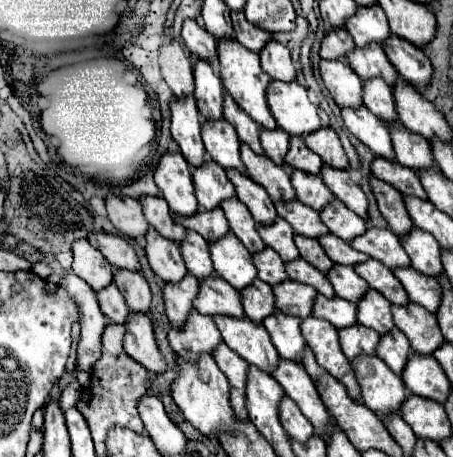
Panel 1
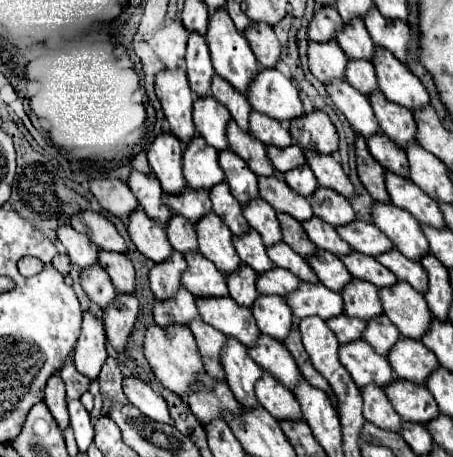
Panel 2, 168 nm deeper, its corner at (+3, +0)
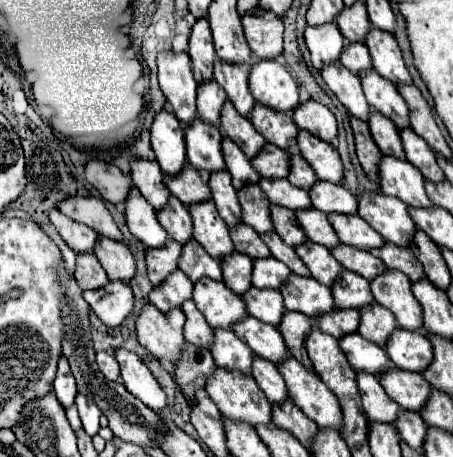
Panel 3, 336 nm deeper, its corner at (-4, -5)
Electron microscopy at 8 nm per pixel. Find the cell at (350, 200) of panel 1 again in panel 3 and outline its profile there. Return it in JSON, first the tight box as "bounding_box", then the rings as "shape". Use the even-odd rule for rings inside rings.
{"bounding_box":[297,132,343,184],"shape":[[[299,132],[297,146],[301,150],[301,156],[315,170],[319,180],[341,184],[341,180],[343,180],[343,164],[341,164],[339,152],[331,144],[323,142],[323,140],[307,134],[307,132]]]}

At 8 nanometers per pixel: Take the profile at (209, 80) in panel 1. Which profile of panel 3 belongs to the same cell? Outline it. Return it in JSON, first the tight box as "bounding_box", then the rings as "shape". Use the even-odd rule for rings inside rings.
{"bounding_box":[189,18,217,84],"shape":[[[207,18],[197,20],[191,30],[189,58],[193,62],[193,74],[195,74],[197,84],[209,82],[213,78],[213,64],[217,60],[217,54],[213,48],[213,38],[211,38]]]}

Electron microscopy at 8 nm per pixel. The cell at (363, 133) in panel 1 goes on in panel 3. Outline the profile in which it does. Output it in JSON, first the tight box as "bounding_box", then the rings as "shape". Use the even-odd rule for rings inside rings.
{"bounding_box":[321,64,369,122],"shape":[[[331,64],[327,70],[321,70],[321,76],[329,90],[337,96],[337,100],[349,110],[351,116],[367,122],[369,120],[369,104],[361,90],[361,80],[355,78],[349,70],[343,70],[343,64]]]}

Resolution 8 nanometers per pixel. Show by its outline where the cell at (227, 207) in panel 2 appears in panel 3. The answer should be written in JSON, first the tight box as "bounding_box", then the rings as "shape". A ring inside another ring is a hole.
{"bounding_box":[211,170,241,228],"shape":[[[227,170],[223,174],[211,174],[211,192],[213,192],[213,202],[221,218],[227,222],[227,226],[233,228],[241,224],[241,204]]]}

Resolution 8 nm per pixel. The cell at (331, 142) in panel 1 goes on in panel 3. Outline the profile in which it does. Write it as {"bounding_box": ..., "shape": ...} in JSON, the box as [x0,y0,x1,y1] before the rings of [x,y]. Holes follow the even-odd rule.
{"bounding_box":[293,100,337,144],"shape":[[[315,100],[299,104],[293,110],[293,120],[299,130],[307,130],[309,134],[329,144],[337,138],[337,122],[335,122],[333,112]]]}

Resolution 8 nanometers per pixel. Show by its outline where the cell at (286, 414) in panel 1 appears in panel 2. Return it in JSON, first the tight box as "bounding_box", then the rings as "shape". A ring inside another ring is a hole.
{"bounding_box":[256,373,302,421],"shape":[[[264,373],[264,377],[260,377],[260,381],[256,383],[256,397],[260,405],[278,421],[302,419],[302,411],[294,395],[288,393],[288,389],[284,389],[284,385],[280,385],[280,381],[274,381],[274,377],[268,373]]]}

